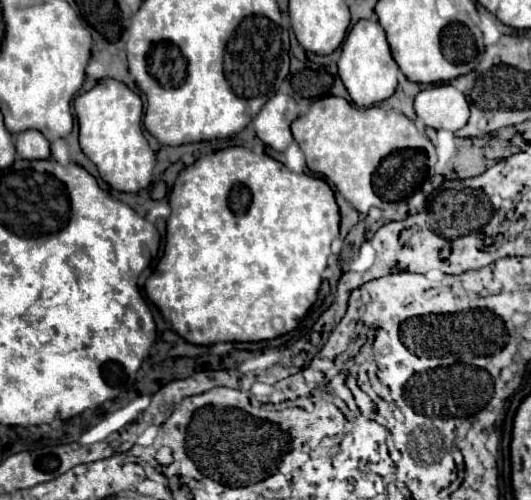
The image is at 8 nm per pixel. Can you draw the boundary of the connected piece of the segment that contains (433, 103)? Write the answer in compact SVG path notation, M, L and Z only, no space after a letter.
M435 85L415 97L415 113L427 127L457 131L469 119L469 105L453 85Z

